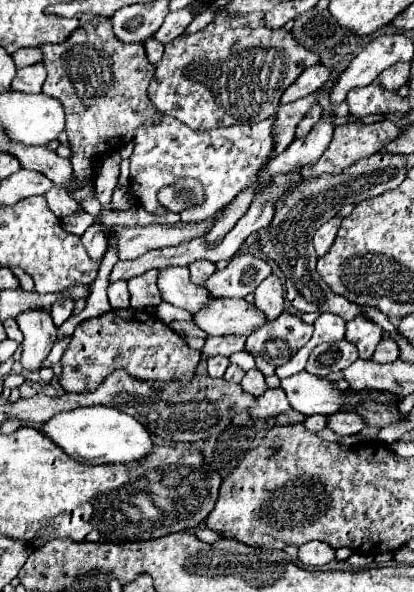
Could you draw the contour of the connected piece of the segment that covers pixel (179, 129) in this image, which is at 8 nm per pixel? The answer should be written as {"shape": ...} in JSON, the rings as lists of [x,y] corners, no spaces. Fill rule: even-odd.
{"shape":[[[164,116],[158,126],[140,126],[134,138],[134,154],[130,156],[130,194],[150,214],[162,214],[156,194],[162,186],[176,182],[178,178],[196,178],[204,184],[206,202],[184,210],[182,222],[196,224],[222,210],[240,190],[248,188],[256,178],[258,170],[272,156],[272,124],[274,120],[262,120],[258,124],[238,124],[228,128],[192,130],[172,116]]]}

